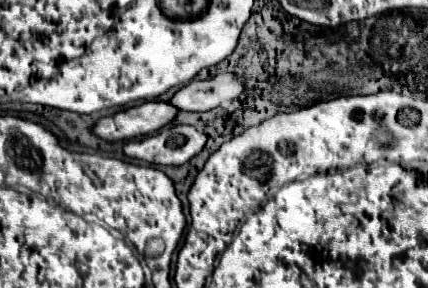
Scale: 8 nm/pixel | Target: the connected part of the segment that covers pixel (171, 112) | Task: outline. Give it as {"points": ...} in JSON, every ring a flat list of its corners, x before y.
{"points":[[149,100,139,106,121,110,113,116,101,118,93,132,103,140,131,140,143,134,153,134,175,120,179,110,171,102]]}

